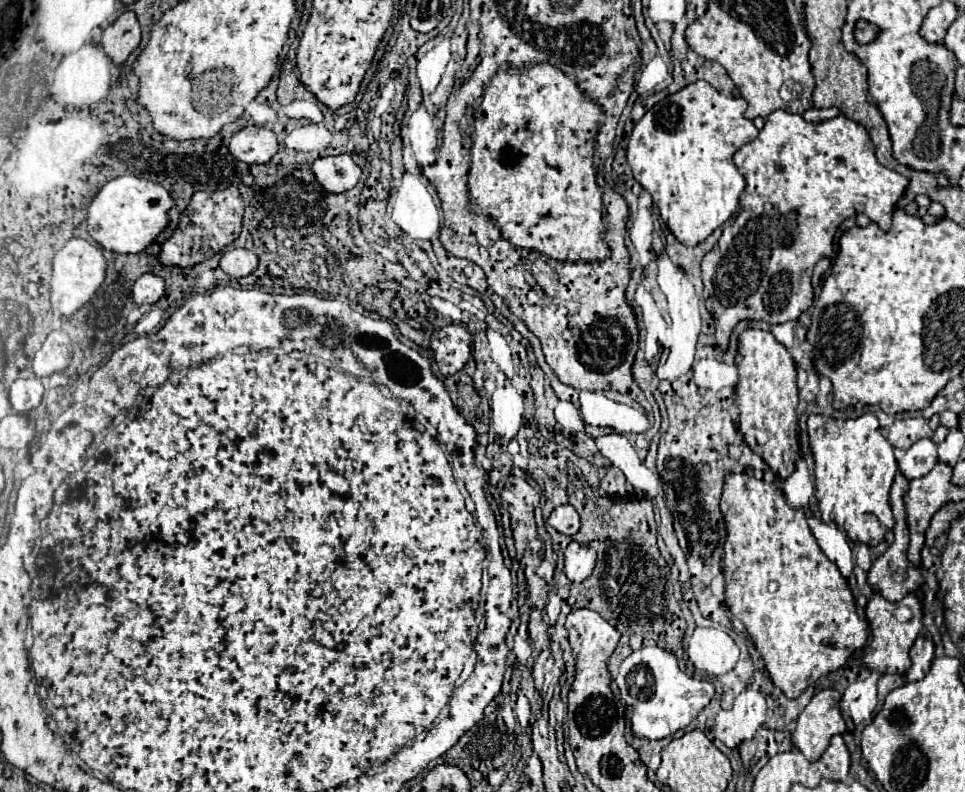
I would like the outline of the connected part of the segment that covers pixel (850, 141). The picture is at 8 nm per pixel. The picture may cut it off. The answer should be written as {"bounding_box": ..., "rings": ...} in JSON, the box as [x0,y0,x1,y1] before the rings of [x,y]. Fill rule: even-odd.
{"bounding_box":[702,111,908,351],"rings":[[[774,111],[774,113],[770,113],[766,117],[766,125],[760,131],[760,135],[754,141],[746,143],[744,147],[740,147],[734,153],[734,165],[738,167],[738,171],[742,173],[742,177],[746,181],[744,195],[740,197],[742,209],[738,211],[736,219],[728,227],[724,227],[722,237],[718,239],[714,249],[708,251],[706,257],[702,259],[704,295],[710,295],[710,301],[712,301],[712,317],[714,317],[714,323],[716,323],[716,343],[718,343],[718,349],[722,349],[722,351],[728,349],[730,335],[732,335],[734,327],[740,321],[766,321],[770,325],[786,323],[786,321],[796,321],[800,317],[800,313],[804,313],[812,305],[812,299],[814,299],[814,291],[812,291],[812,283],[810,283],[812,271],[814,271],[814,265],[822,257],[830,257],[832,255],[832,243],[834,243],[834,233],[836,233],[838,225],[846,217],[854,217],[856,213],[866,213],[882,229],[890,229],[890,213],[894,211],[898,199],[902,197],[902,193],[906,191],[906,185],[908,185],[906,177],[902,177],[900,173],[892,171],[892,169],[886,169],[884,165],[878,163],[876,153],[874,153],[874,143],[868,137],[868,131],[862,125],[858,125],[858,123],[854,123],[854,121],[850,121],[850,119],[842,117],[842,115],[834,117],[830,121],[824,121],[824,123],[808,123],[808,121],[802,119],[802,115],[794,115],[794,113],[788,113],[788,111]]]}

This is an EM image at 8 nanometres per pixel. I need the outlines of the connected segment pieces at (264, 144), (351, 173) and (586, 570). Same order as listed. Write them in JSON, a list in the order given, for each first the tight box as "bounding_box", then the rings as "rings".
[{"bounding_box":[228,127,278,163],"rings":[[[244,127],[232,135],[228,151],[244,163],[268,163],[278,153],[278,139],[266,127]]]},{"bounding_box":[312,153,362,193],"rings":[[[348,153],[322,157],[312,163],[312,171],[318,179],[318,183],[328,193],[344,193],[352,189],[362,175],[362,169],[354,163],[354,159]]]},{"bounding_box":[564,541,596,583],"rings":[[[572,541],[566,547],[564,557],[566,557],[564,573],[572,583],[582,583],[584,579],[590,577],[590,573],[594,569],[594,563],[596,563],[596,551],[592,547]]]}]

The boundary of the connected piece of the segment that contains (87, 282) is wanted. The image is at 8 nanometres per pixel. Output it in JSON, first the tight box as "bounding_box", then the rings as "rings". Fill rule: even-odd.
{"bounding_box":[52,237,106,317],"rings":[[[78,237],[70,239],[54,257],[54,273],[52,273],[54,309],[64,317],[70,317],[72,313],[76,313],[104,283],[104,273],[106,273],[106,259],[102,255],[102,249]]]}

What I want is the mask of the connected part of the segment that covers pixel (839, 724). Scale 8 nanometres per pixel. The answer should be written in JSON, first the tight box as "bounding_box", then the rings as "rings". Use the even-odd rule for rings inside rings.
{"bounding_box":[792,689,846,761],"rings":[[[824,689],[812,697],[796,719],[792,743],[808,761],[818,761],[828,749],[832,735],[846,731],[846,723],[840,713],[840,697],[842,695],[836,689]]]}

